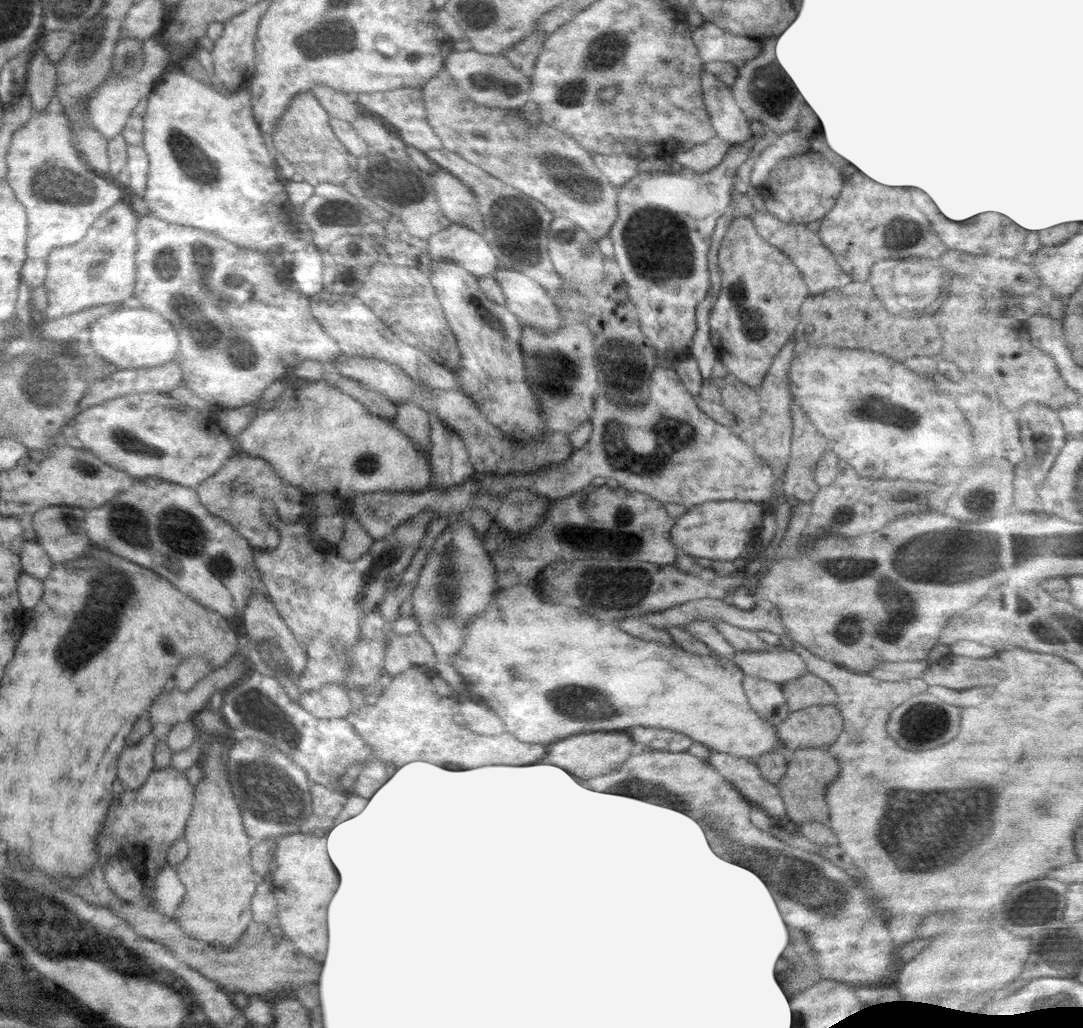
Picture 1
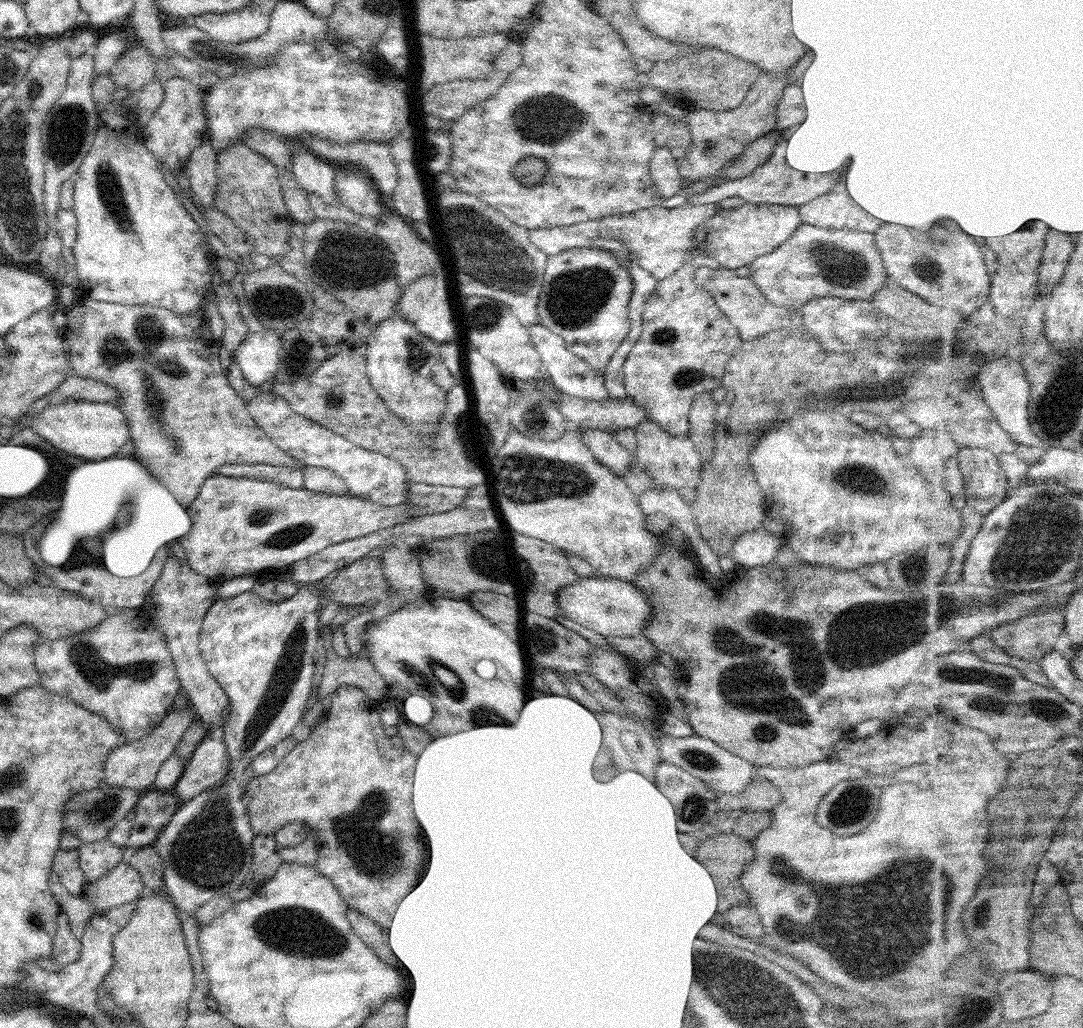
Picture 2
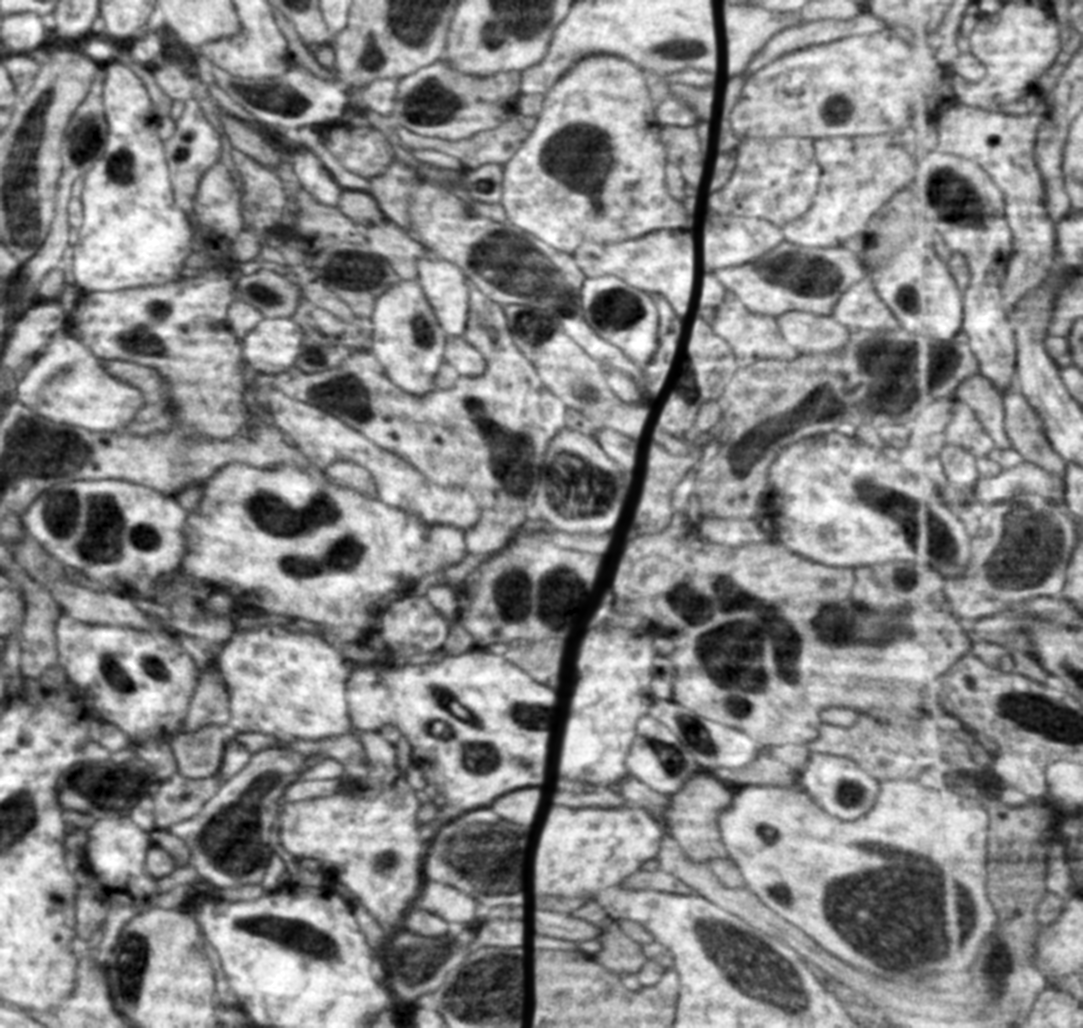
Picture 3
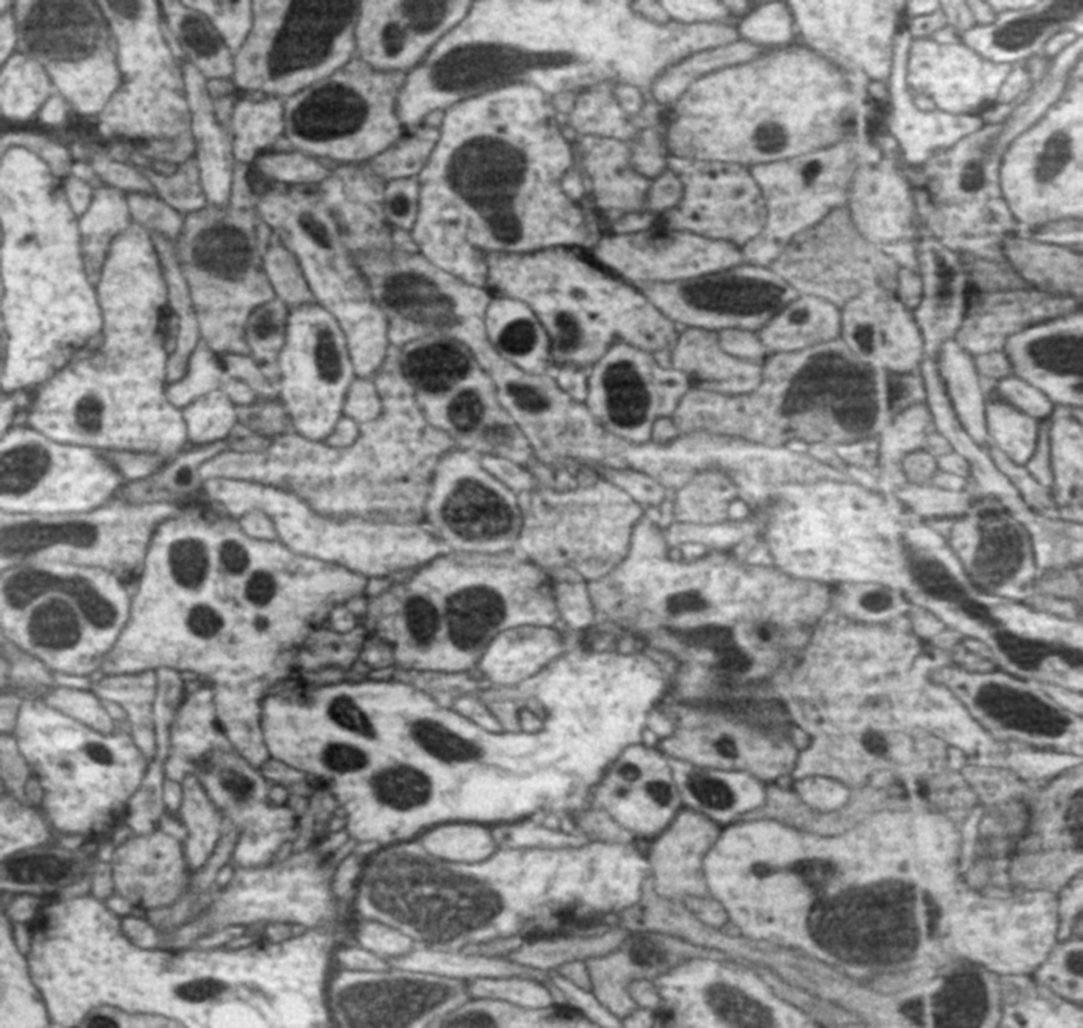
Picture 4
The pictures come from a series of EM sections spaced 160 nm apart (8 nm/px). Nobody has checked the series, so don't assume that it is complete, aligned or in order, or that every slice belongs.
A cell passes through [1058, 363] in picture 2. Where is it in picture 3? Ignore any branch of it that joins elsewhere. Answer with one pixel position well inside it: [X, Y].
[1024, 425]

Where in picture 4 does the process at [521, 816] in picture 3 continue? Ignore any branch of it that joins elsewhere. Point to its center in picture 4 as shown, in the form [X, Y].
[460, 843]

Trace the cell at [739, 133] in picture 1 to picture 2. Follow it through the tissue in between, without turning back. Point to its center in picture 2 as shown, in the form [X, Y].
[664, 167]

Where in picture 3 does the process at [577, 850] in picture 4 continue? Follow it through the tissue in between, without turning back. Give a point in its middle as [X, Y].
[745, 988]

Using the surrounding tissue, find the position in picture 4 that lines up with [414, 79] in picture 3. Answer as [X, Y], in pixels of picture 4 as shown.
[315, 92]

